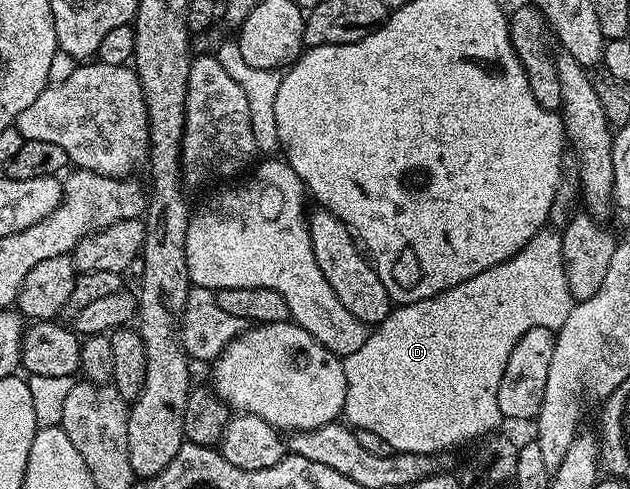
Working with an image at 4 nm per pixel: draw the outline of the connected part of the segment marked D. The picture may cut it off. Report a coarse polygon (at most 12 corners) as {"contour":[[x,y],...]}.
{"contour":[[558,229],[396,305],[343,359],[342,417],[442,455],[505,422],[529,328],[573,299]]}

